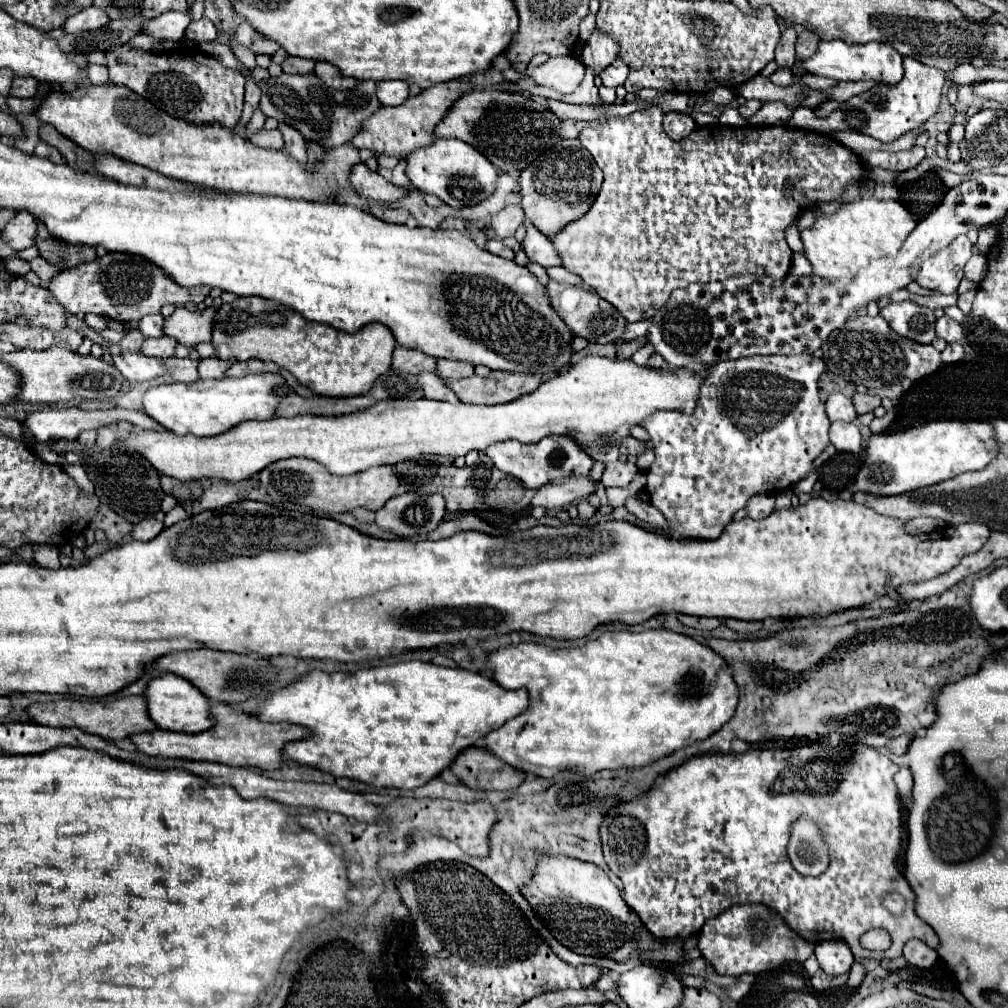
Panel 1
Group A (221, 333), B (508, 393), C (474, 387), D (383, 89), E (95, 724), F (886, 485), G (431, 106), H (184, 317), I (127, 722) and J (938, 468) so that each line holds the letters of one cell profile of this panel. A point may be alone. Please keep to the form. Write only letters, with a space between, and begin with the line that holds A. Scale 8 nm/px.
A
B C
D
E I
F J
G
H

